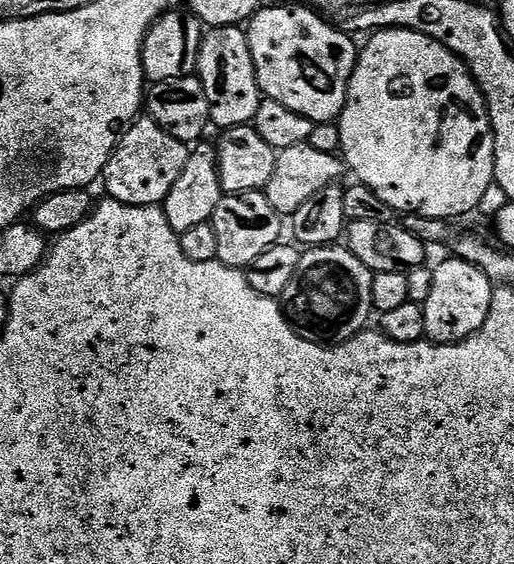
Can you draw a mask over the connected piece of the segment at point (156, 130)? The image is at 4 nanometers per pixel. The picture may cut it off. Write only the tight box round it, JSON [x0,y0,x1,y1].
[102,117,189,206]

